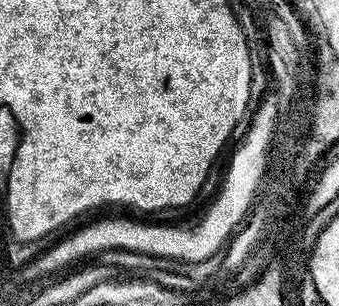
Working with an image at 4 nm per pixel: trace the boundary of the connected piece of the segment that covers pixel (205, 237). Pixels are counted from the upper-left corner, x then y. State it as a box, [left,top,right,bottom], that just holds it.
[20,167,261,282]

